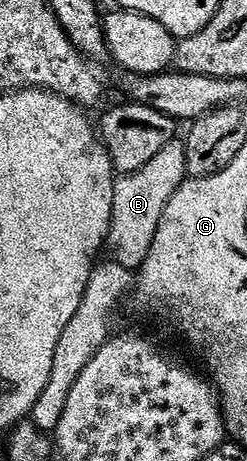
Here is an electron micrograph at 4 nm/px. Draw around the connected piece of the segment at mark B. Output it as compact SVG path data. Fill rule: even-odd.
M182 140L170 141L141 171L122 174L116 180L113 191L113 215L111 226L107 232L105 249L110 260L121 267L137 271L145 263L149 255L149 247L153 247L153 235L157 235L157 227L161 223L161 215L165 215L165 207L169 199L180 189L187 176L187 147Z

